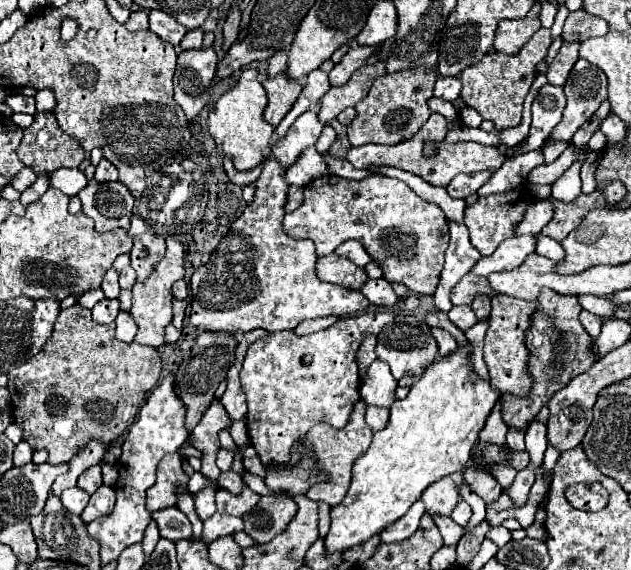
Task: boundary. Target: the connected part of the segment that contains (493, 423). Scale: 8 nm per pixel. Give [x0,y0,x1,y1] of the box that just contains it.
[477,401,507,449]

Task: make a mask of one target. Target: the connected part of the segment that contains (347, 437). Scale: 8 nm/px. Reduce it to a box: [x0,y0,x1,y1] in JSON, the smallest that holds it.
[291,397,373,507]

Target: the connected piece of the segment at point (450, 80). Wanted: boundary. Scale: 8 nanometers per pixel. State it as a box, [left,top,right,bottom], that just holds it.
[435,75,461,101]

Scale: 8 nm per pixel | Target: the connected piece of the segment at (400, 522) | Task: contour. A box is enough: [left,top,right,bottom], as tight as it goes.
[381,501,425,543]

